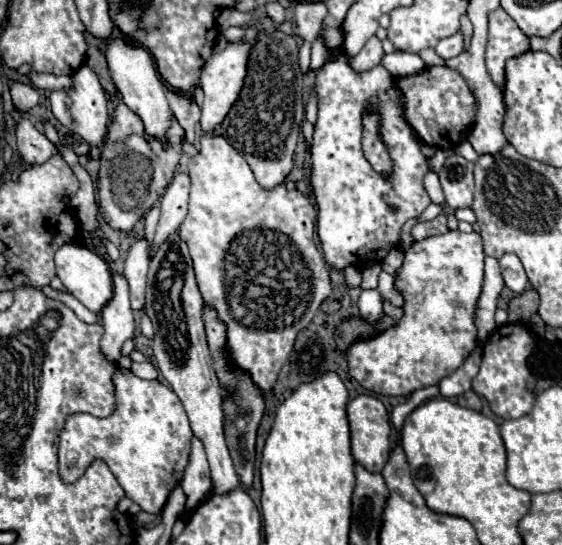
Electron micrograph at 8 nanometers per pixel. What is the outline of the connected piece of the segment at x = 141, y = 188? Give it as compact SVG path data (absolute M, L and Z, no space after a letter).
M120 99L114 107L114 121L110 123L104 149L102 149L102 167L98 173L98 203L104 221L118 231L132 231L138 219L152 209L156 199L164 193L168 183L174 177L174 167L180 159L180 147L184 131L174 121L170 127L170 151L162 149L162 145L144 133L142 121L136 113L132 113Z

